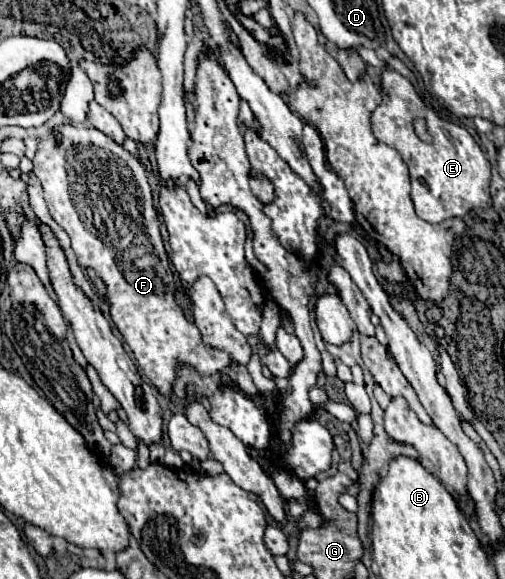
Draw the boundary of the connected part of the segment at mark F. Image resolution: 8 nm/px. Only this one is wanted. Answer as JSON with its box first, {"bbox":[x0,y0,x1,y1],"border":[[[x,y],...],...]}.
{"bbox":[32,126,232,398],"border":[[[60,126],[50,138],[40,140],[38,154],[32,162],[34,174],[42,182],[44,200],[52,218],[68,232],[78,264],[82,268],[92,268],[108,286],[112,322],[120,330],[124,342],[130,346],[136,358],[136,366],[160,390],[160,394],[166,398],[170,396],[170,384],[174,380],[174,368],[178,362],[194,366],[200,374],[214,374],[226,368],[232,362],[230,356],[222,350],[208,348],[202,342],[198,328],[188,322],[176,306],[174,272],[164,250],[158,214],[152,204],[152,194],[142,164],[122,144],[116,144],[110,136],[92,126],[90,130],[82,126]]]}

